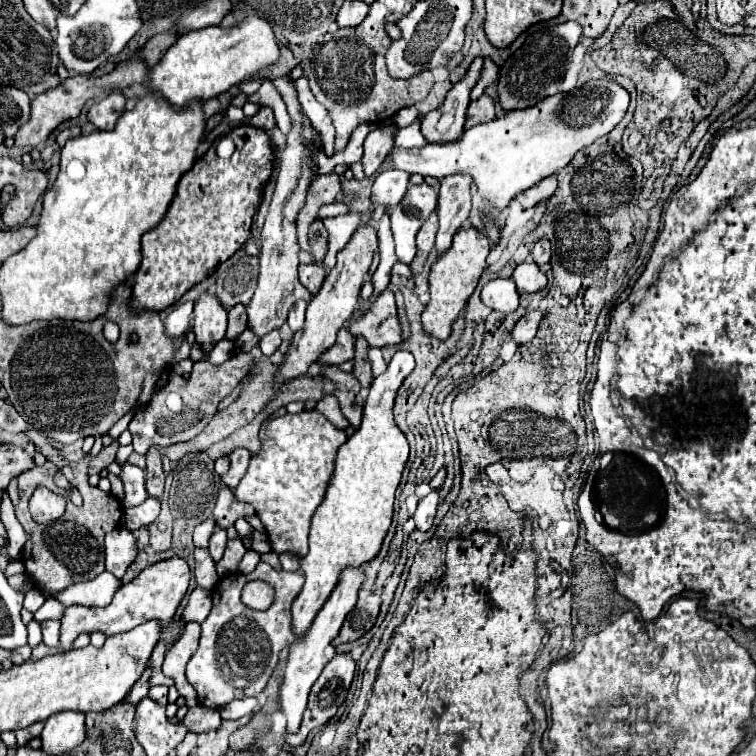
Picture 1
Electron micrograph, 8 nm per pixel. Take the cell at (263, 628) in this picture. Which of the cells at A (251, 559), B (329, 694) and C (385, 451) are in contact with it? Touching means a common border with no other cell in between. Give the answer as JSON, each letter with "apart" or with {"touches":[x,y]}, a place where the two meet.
{"A":{"touches":[249,572]},"B":"apart","C":{"touches":[292,603]}}

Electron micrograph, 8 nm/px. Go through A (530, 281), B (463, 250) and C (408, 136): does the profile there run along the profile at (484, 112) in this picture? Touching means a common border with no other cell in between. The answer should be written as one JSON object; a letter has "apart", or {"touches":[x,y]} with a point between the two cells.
{"A":"apart","B":"apart","C":"apart"}

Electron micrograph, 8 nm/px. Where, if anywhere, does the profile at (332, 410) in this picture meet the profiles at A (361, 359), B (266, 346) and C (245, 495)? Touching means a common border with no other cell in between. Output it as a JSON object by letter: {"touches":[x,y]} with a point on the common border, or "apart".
{"A":"apart","B":"apart","C":{"touches":[328,419]}}

